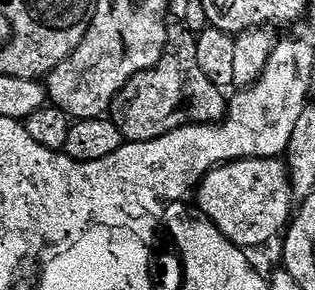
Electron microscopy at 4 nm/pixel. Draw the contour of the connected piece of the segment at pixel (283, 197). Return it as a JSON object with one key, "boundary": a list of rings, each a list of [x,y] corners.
{"boundary":[[[240,158],[238,162],[226,162],[214,166],[195,190],[196,209],[227,236],[235,245],[242,248],[265,246],[273,237],[280,235],[288,227],[295,210],[293,186],[289,183],[289,168],[281,158]]]}

